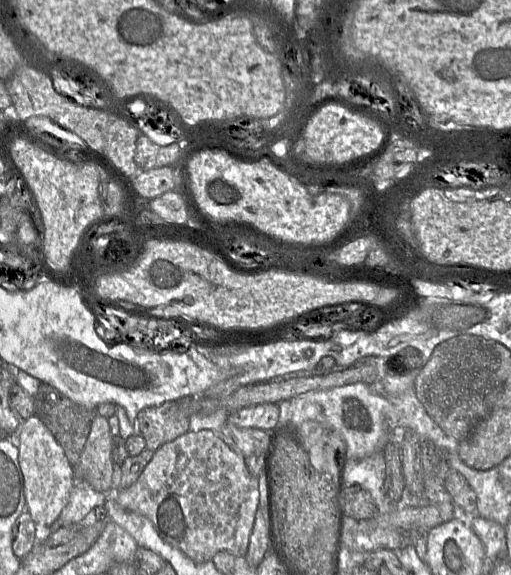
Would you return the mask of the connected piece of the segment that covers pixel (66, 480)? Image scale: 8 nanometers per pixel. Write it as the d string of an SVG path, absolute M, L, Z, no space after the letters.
M35 416L24 420L16 434L19 464L24 476L26 510L40 530L49 530L69 501L76 484L74 468L52 433Z

